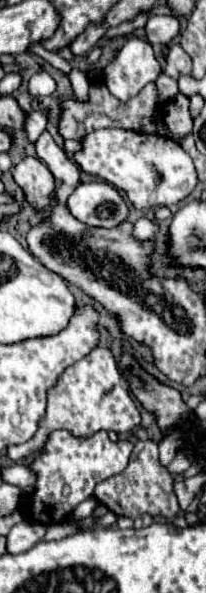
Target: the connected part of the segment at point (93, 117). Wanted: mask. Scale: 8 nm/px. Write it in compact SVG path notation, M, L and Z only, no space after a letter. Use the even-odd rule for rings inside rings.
M94 81L90 83L90 101L88 103L80 103L80 101L66 101L62 105L62 121L60 121L60 135L64 139L84 139L88 133L98 131L98 129L136 129L136 131L146 131L146 133L162 133L170 137L168 129L160 129L154 119L160 115L158 111L158 93L156 93L156 85L148 83L134 99L122 103L118 99L114 99L114 95L106 89L106 85L102 81Z

